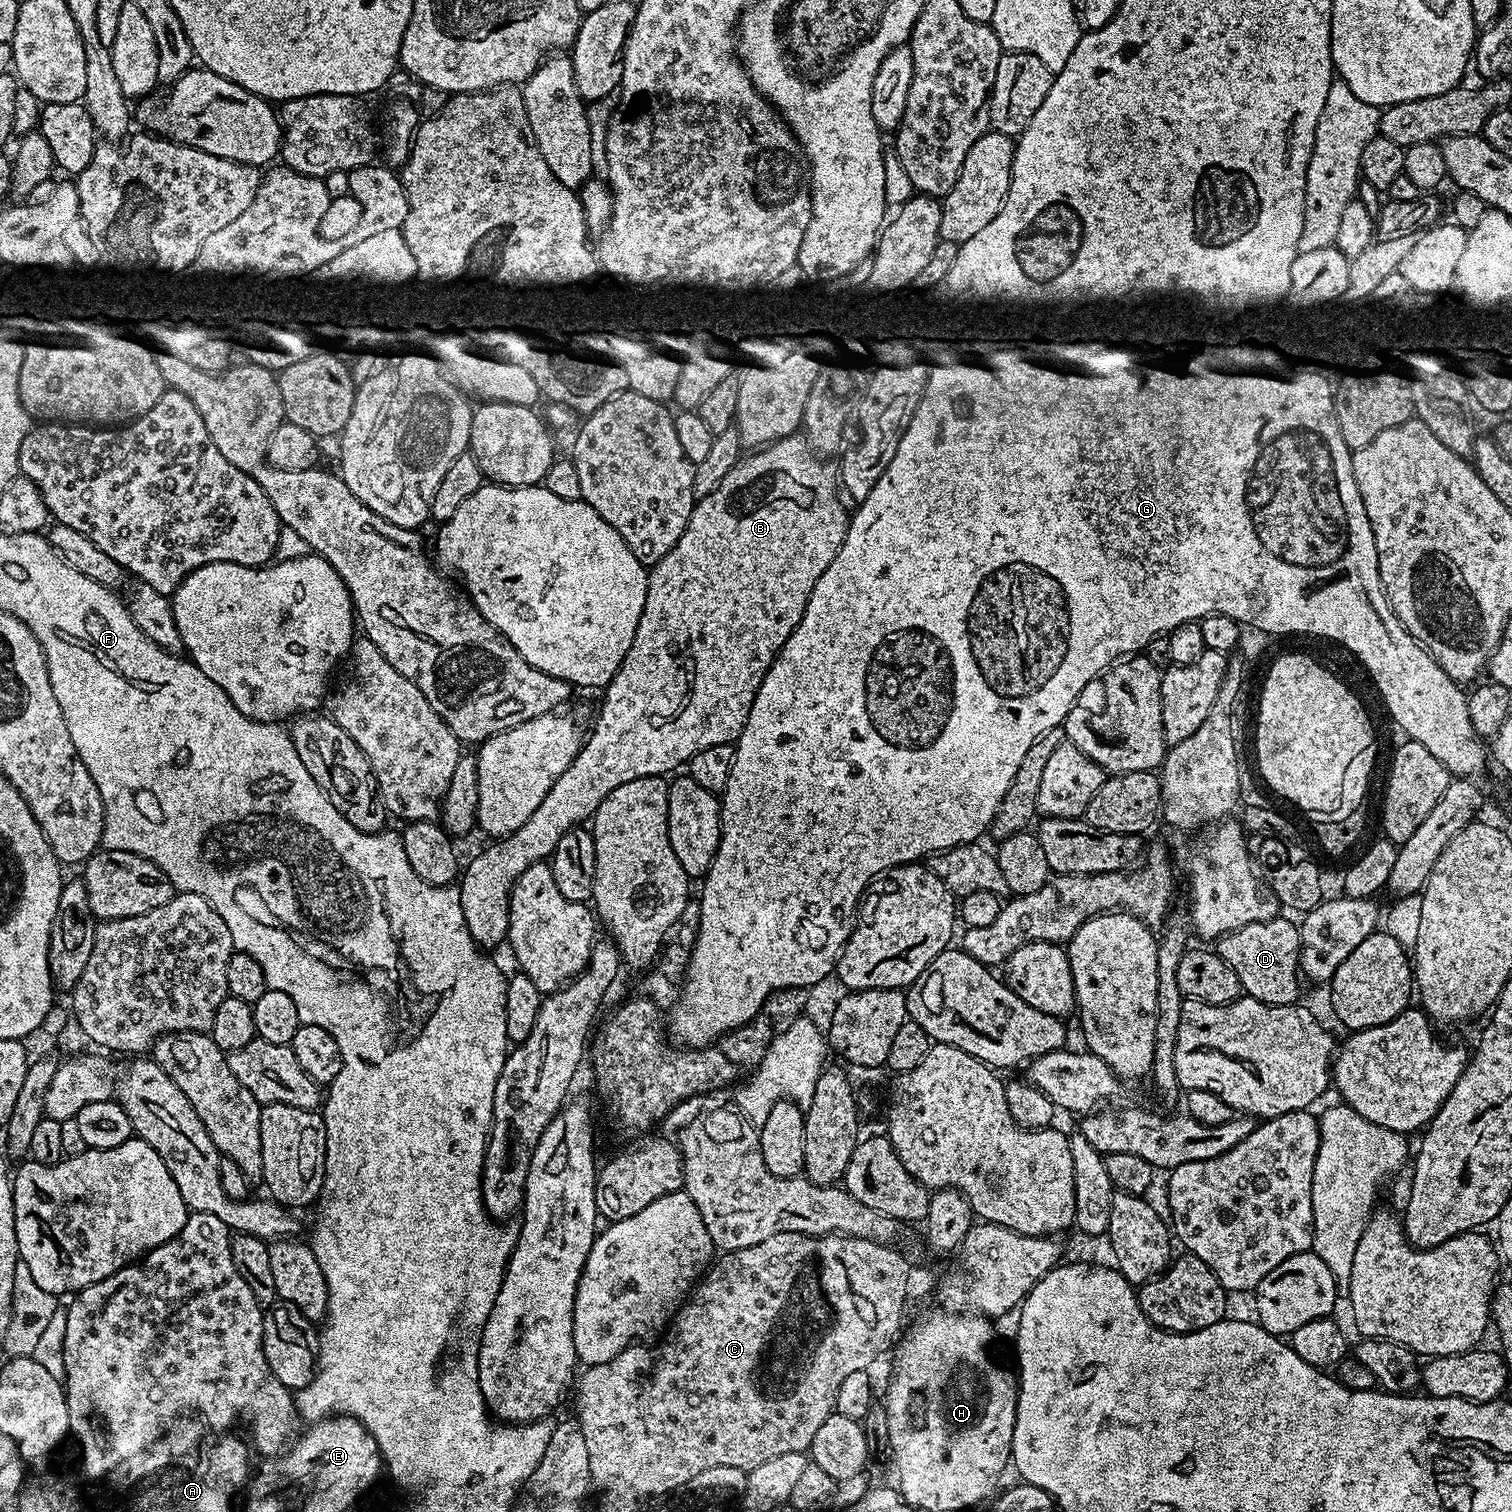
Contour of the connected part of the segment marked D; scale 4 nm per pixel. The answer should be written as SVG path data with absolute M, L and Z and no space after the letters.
M1281 914L1266 922L1250 922L1248 926L1242 926L1221 936L1219 940L1215 941L1214 950L1222 958L1222 962L1226 962L1226 966L1230 966L1230 970L1234 970L1234 974L1238 974L1241 989L1258 1002L1295 1004L1301 999L1300 930L1295 919Z

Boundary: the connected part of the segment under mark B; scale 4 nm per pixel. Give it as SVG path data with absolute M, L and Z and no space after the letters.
M793 434L784 436L772 444L766 444L763 448L757 448L741 455L740 461L718 482L716 490L710 490L710 494L699 497L695 501L690 522L678 538L676 545L668 551L663 558L656 564L651 565L648 574L648 589L646 590L646 606L642 610L642 618L638 622L638 630L634 634L634 642L626 654L620 669L614 674L614 678L603 689L602 696L604 701L600 704L600 713L596 716L596 725L590 728L587 733L584 745L580 752L570 762L562 774L558 774L558 782L550 786L550 794L542 798L538 810L518 826L509 836L497 839L489 848L484 848L472 861L463 865L458 877L458 887L460 889L460 901L462 902L462 914L466 918L466 926L474 938L474 942L484 950L496 948L508 939L508 927L510 926L510 898L518 878L530 866L547 861L553 850L558 846L558 841L562 839L562 834L566 834L572 828L581 827L585 822L591 821L595 816L598 806L618 786L626 786L626 782L634 782L634 778L646 778L647 776L667 777L668 772L675 773L676 767L687 765L688 759L698 750L706 750L706 746L722 746L723 744L735 745L736 740L742 734L746 726L746 718L750 714L750 706L754 706L754 698L758 694L758 686L762 686L762 678L770 670L774 658L782 650L786 638L802 622L802 614L806 610L806 602L822 574L826 574L826 566L834 562L842 542L846 538L846 530L850 519L849 509L844 509L844 504L840 501L842 488L838 483L838 472L831 468L824 460L819 460L810 447L809 441L803 435Z

